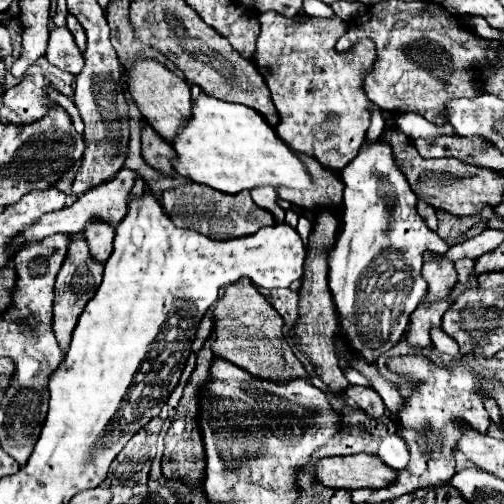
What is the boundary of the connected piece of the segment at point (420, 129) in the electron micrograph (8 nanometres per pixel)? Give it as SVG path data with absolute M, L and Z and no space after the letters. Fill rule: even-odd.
M405 112L405 114L397 116L397 128L405 136L409 136L411 140L417 140L417 138L437 138L441 134L457 136L453 130L445 130L445 126L435 126L429 120L425 120L421 114L411 114L411 112Z

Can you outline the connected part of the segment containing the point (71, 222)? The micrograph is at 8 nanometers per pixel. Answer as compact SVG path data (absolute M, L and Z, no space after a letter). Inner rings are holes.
M121 168L121 172L117 172L117 176L113 180L107 180L105 184L99 184L97 188L91 188L89 192L85 192L85 196L81 196L73 204L65 206L61 212L53 212L49 216L43 216L33 226L33 232L29 232L29 240L39 242L45 236L51 236L51 234L57 234L57 232L83 234L89 222L105 222L105 224L117 226L121 222L121 216L125 216L125 202L127 202L127 196L129 196L131 188L133 188L133 182L135 182L135 172L129 170L129 168Z

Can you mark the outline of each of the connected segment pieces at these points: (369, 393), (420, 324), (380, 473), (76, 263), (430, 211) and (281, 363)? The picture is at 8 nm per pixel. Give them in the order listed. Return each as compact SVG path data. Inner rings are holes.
M347 386L345 394L355 402L355 406L359 406L361 410L365 410L369 416L381 418L385 414L385 404L381 400L381 396L373 390L373 388L365 388L365 386Z
M449 260L425 262L421 276L427 282L425 300L411 312L405 342L413 348L433 348L431 328L441 326L441 318L449 308L449 296L457 284L457 272Z
M371 454L321 458L315 464L317 480L329 488L385 488L397 480L397 470ZM381 484L381 486L373 486Z
M73 236L73 244L69 248L69 256L65 258L65 264L61 266L57 274L57 284L55 284L55 304L53 304L53 334L61 350L69 348L73 328L77 326L77 316L81 316L85 304L95 296L103 276L103 266L93 262L89 256L89 248L85 244L83 236Z
M419 200L417 203L417 211L423 216L423 219L427 222L427 226L431 230L437 231L438 218L436 216L436 210L429 203Z
M239 280L227 286L223 298L215 304L213 318L217 330L217 340L213 344L215 356L251 372L257 378L271 380L271 382L309 378L305 366L297 360L283 334L285 320L275 312L275 308L267 302L267 298L255 290L251 280Z

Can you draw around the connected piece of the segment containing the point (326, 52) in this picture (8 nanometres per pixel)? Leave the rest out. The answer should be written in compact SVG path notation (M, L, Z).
M269 10L259 14L259 24L261 32L251 60L265 78L279 112L277 134L295 152L313 156L323 168L333 172L343 170L357 156L357 148L361 148L369 128L371 116L361 80L373 66L373 42L359 40L351 52L339 54L335 44L349 28L341 18L315 18L305 14L285 18Z

